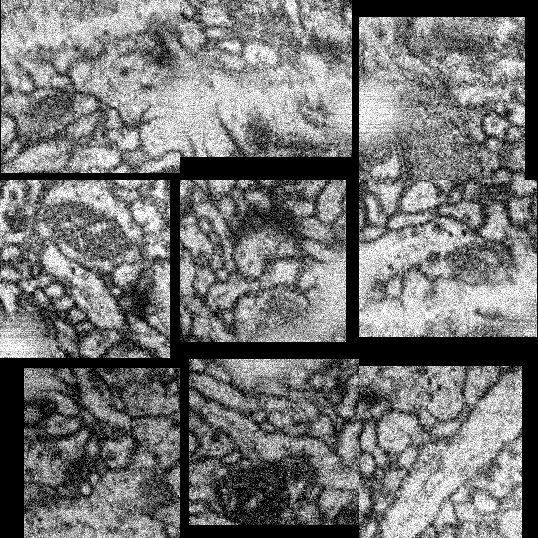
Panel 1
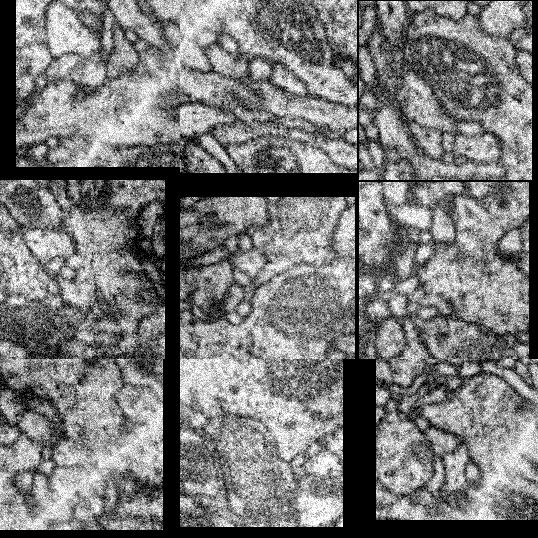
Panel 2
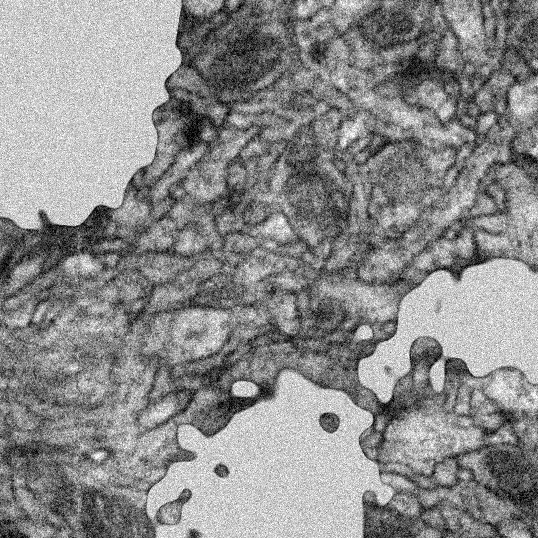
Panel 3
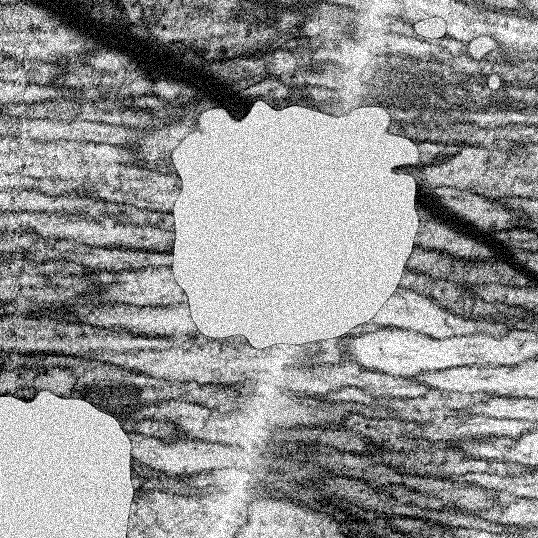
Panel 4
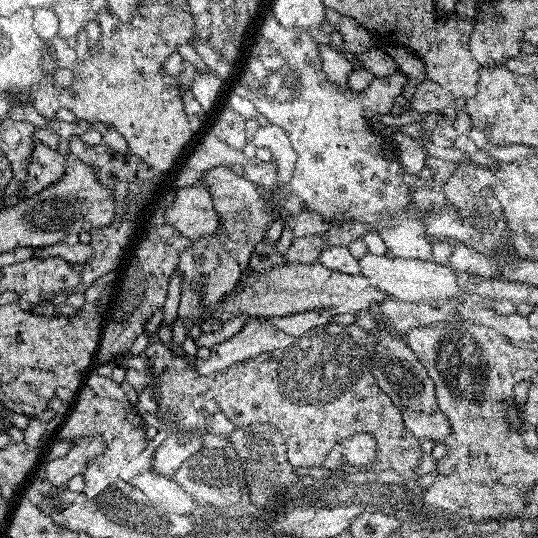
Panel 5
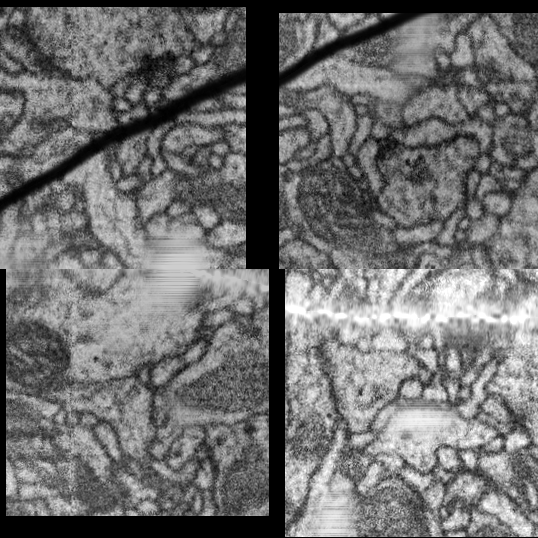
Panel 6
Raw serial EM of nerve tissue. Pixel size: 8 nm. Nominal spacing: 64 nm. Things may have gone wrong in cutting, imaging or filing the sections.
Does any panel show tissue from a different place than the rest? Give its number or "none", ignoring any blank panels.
4

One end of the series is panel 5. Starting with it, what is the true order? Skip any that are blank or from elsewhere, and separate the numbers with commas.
5, 2, 1, 3, 6

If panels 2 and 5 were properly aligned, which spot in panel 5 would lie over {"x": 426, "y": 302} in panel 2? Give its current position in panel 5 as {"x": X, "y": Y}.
{"x": 85, "y": 131}

